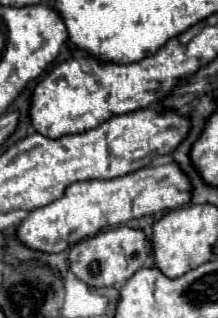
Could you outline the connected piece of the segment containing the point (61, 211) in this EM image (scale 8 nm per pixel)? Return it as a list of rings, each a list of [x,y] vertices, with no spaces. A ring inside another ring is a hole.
[[[176,162],[140,168],[112,180],[76,182],[66,186],[64,194],[58,200],[28,212],[28,216],[16,228],[16,238],[32,250],[54,254],[74,246],[82,238],[98,234],[106,226],[118,226],[140,216],[180,208],[190,202],[190,196],[190,180],[186,174],[182,174]]]

